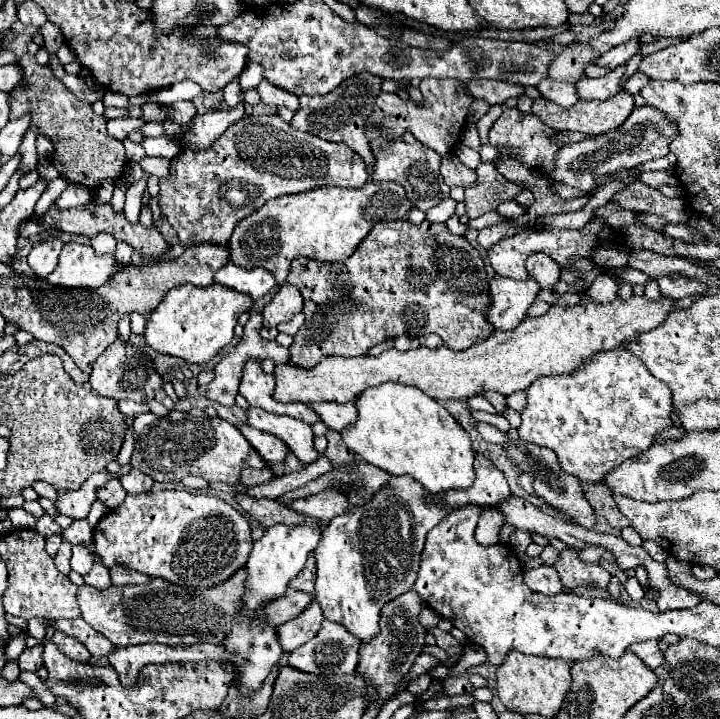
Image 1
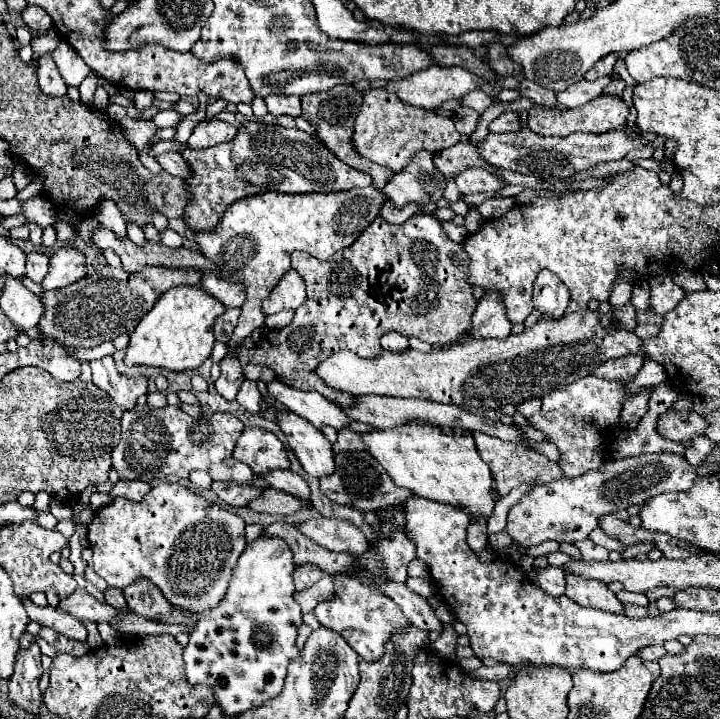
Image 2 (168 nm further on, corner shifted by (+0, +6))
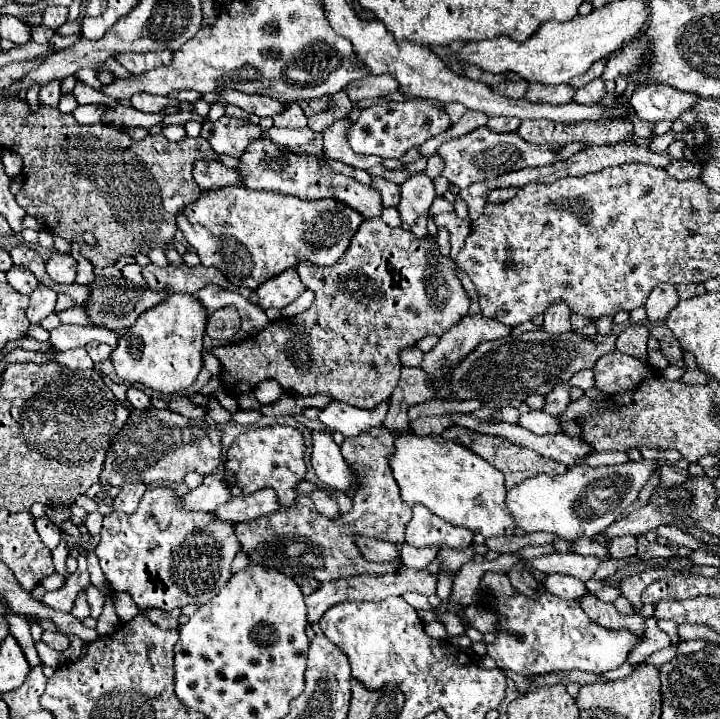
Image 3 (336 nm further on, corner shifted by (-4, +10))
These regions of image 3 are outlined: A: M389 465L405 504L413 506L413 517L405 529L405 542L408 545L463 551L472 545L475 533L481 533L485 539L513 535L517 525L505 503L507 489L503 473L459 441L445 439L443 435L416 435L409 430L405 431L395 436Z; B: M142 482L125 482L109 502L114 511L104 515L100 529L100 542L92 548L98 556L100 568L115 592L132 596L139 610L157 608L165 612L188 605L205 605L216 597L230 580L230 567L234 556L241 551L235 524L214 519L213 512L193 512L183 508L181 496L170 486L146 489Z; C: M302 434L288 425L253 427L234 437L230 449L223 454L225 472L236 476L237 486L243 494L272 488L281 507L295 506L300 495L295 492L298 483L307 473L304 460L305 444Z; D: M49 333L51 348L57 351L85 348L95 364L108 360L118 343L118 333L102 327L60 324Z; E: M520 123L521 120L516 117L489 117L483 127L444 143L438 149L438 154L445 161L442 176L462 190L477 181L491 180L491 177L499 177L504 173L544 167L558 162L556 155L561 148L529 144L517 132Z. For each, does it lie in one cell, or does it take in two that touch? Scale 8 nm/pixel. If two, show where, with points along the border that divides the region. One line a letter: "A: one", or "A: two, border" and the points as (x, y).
A: two, border (413, 506), (416, 503), (424, 505), (437, 516), (453, 524), (469, 528), (474, 533)
B: two, border (146, 489), (133, 512), (127, 513), (114, 510)
C: one
D: two, border (85, 348), (90, 342), (97, 341), (107, 344), (112, 349)
E: two, border (486, 124), (495, 132), (516, 131)

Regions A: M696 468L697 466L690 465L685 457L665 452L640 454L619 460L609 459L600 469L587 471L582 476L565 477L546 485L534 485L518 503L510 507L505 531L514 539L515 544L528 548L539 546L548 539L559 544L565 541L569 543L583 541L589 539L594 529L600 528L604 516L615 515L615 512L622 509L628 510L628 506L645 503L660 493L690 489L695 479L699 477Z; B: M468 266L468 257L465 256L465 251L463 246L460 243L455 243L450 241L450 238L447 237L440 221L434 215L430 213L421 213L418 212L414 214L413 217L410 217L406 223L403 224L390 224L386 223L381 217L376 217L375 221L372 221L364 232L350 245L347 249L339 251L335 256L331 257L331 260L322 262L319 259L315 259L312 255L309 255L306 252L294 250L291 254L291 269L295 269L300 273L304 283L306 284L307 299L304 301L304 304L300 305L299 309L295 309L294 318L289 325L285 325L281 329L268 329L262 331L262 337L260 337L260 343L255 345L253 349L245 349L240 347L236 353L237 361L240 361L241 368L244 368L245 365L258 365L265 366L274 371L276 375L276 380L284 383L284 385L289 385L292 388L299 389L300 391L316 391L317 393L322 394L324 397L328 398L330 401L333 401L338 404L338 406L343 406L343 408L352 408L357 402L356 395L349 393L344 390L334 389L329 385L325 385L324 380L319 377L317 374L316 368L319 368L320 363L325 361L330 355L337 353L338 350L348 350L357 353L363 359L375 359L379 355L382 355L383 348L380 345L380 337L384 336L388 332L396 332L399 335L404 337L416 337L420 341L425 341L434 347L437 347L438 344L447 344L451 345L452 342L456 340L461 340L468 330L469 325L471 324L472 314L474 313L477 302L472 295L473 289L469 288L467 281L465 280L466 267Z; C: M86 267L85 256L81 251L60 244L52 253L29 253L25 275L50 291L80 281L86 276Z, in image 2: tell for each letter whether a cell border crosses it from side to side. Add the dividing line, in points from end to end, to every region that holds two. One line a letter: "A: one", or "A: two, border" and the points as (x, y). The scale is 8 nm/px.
A: one
B: one
C: two, border (50, 253), (48, 256), (48, 270), (41, 282)

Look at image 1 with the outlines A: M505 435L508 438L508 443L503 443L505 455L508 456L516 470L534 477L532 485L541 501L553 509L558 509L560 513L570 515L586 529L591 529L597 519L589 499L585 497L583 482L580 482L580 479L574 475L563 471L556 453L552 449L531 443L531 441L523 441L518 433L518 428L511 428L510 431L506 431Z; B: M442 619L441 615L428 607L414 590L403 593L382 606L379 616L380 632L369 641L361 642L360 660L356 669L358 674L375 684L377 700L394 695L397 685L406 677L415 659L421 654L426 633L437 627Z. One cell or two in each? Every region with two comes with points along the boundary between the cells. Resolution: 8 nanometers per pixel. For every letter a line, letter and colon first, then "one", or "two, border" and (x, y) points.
A: one
B: two, border (426, 605), (419, 612), (417, 619), (428, 630)

